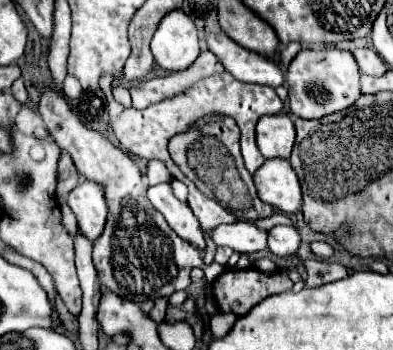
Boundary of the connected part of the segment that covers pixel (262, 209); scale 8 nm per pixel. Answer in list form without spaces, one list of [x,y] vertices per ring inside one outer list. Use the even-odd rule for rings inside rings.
[[[211,118],[199,122],[195,128],[191,128],[187,134],[175,136],[169,142],[169,154],[173,162],[181,168],[181,172],[207,196],[219,200],[221,204],[227,204],[229,210],[233,210],[237,216],[245,218],[265,218],[273,212],[273,208],[259,200],[255,186],[251,184],[251,174],[245,170],[241,152],[239,152],[239,126],[227,118]]]

